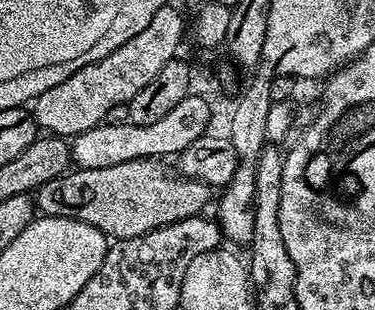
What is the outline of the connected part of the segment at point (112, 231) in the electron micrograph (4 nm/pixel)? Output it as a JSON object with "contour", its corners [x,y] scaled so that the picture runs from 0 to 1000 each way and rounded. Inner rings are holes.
{"contour":[[[429,510],[357,513],[328,529],[296,532],[285,542],[189,545],[173,565],[149,571],[96,619],[96,668],[112,694],[139,700],[181,700],[203,713],[224,713],[224,726],[245,726],[277,752],[285,774],[349,771],[373,765],[405,739],[427,739],[437,726],[459,726],[469,713],[509,706],[517,694],[539,694],[547,668],[565,655],[565,606],[555,590],[536,590],[477,565],[472,548],[440,539]]]}

